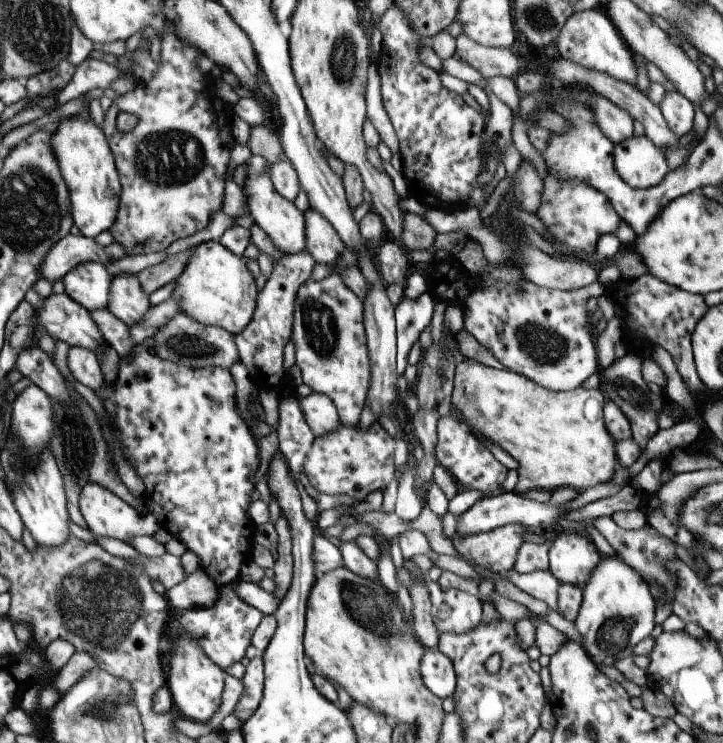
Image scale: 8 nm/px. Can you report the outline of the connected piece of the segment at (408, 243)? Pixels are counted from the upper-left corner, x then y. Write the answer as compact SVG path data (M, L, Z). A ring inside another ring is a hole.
M404 212L402 216L402 231L398 242L407 251L426 251L434 245L436 232L420 216Z

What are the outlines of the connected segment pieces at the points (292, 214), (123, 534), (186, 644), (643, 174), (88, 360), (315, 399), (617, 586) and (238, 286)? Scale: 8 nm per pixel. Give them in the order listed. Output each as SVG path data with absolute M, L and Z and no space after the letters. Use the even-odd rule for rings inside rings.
M251 155L245 161L246 175L241 187L246 207L252 221L261 227L270 241L282 252L290 255L305 251L304 218L292 202L284 199L274 188L270 179L270 164L259 155Z
M85 483L78 496L78 509L91 533L107 538L128 542L134 536L152 536L160 528L158 521L151 513L139 514L131 505L123 502L118 496L95 483Z
M185 632L171 635L165 642L165 636L161 639L160 650L166 653L168 671L166 672L166 687L170 692L173 706L179 710L181 718L195 722L207 723L217 710L218 702L223 688L225 672L220 669L210 658L202 652L201 645Z
M644 134L612 145L612 161L625 184L642 190L656 185L668 171L662 152Z
M79 346L69 347L66 362L72 378L97 394L103 384L103 378L94 352Z
M311 391L305 397L299 396L298 402L305 424L314 437L320 437L335 430L339 423L338 414L335 405L328 396Z
M602 556L597 566L591 571L582 589L582 601L579 605L574 627L581 636L581 645L593 664L602 663L613 666L613 662L631 654L632 648L655 628L654 600L648 586L631 567L617 557Z
M203 241L192 247L181 274L173 280L170 296L179 303L180 312L200 322L222 328L229 334L240 333L251 320L257 290L243 258L231 254L219 241Z

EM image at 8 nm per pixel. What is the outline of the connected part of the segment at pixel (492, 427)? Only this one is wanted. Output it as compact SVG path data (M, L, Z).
M464 358L454 363L450 404L471 434L498 446L517 462L518 479L512 491L517 494L533 488L550 492L559 487L571 487L581 492L612 478L618 464L614 439L604 427L604 403L605 398L597 388L585 390L577 387L553 392L520 374L485 366L473 359Z

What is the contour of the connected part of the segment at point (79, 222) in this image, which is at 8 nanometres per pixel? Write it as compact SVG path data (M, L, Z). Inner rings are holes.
M81 117L62 118L52 127L49 126L49 134L53 156L56 158L61 178L68 190L72 224L78 228L81 235L93 239L99 232L108 230L109 226L114 223L120 193L118 174L116 173L113 157L107 141L101 129L91 119L82 119ZM105 188L109 188L113 192L111 198L105 196Z

